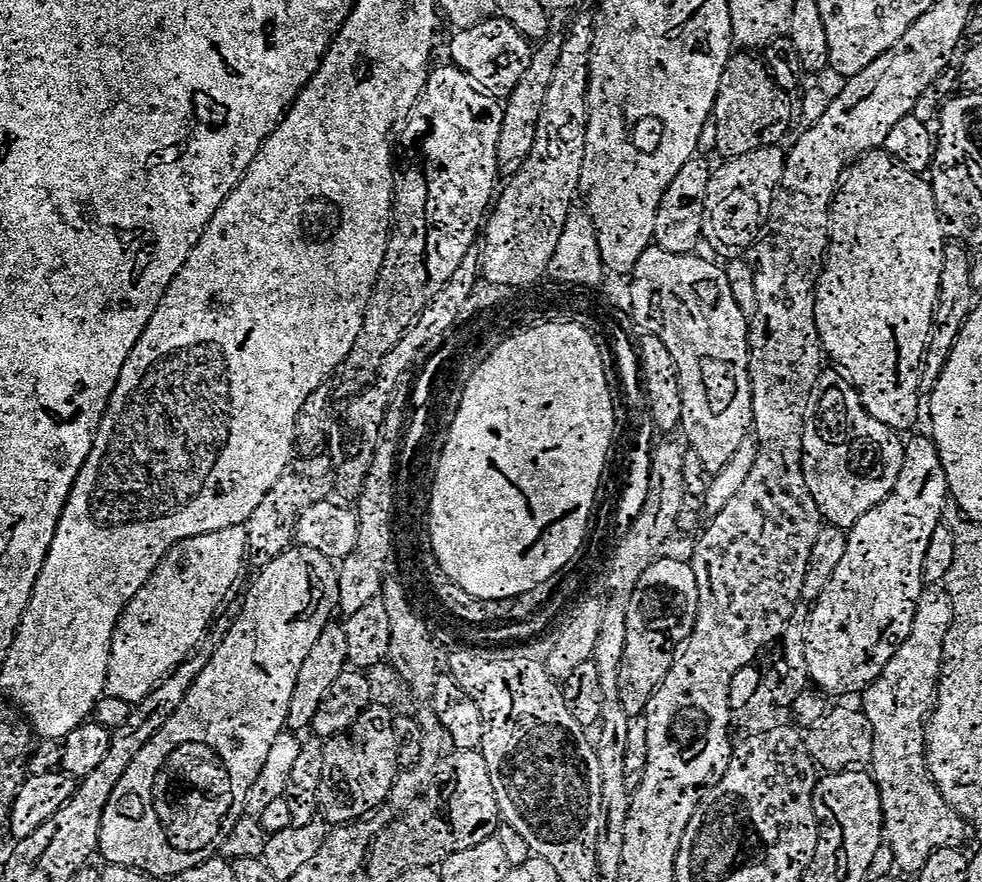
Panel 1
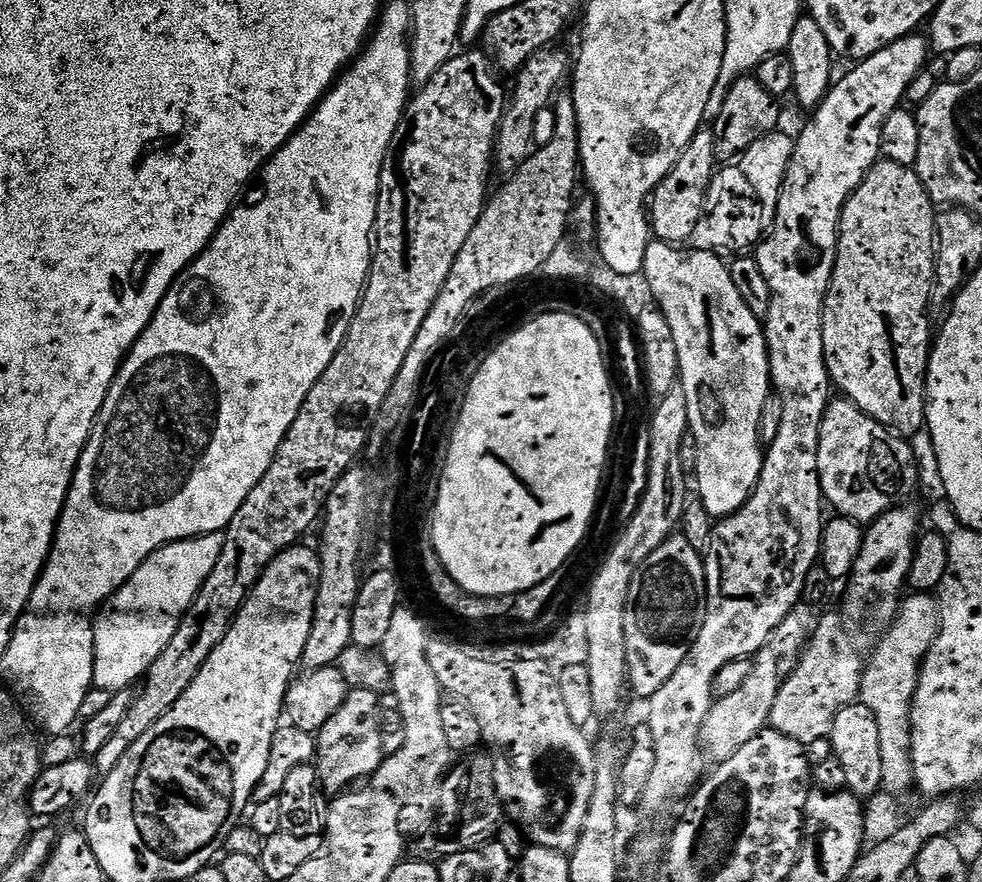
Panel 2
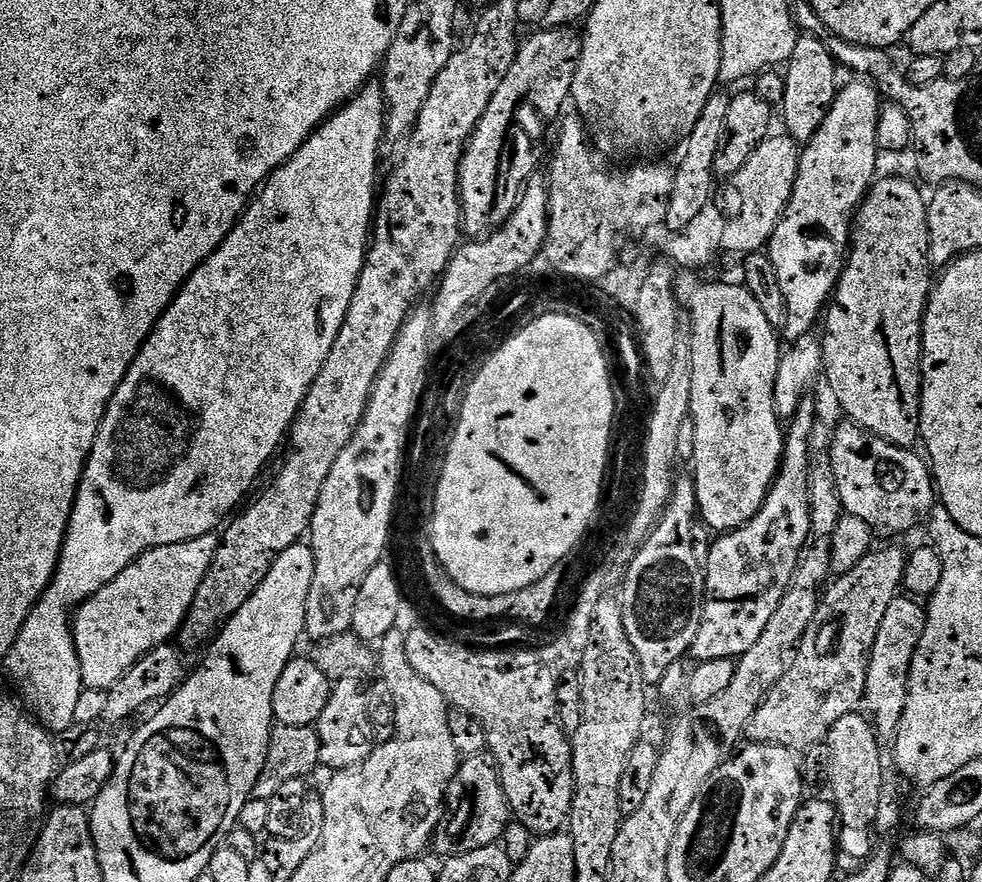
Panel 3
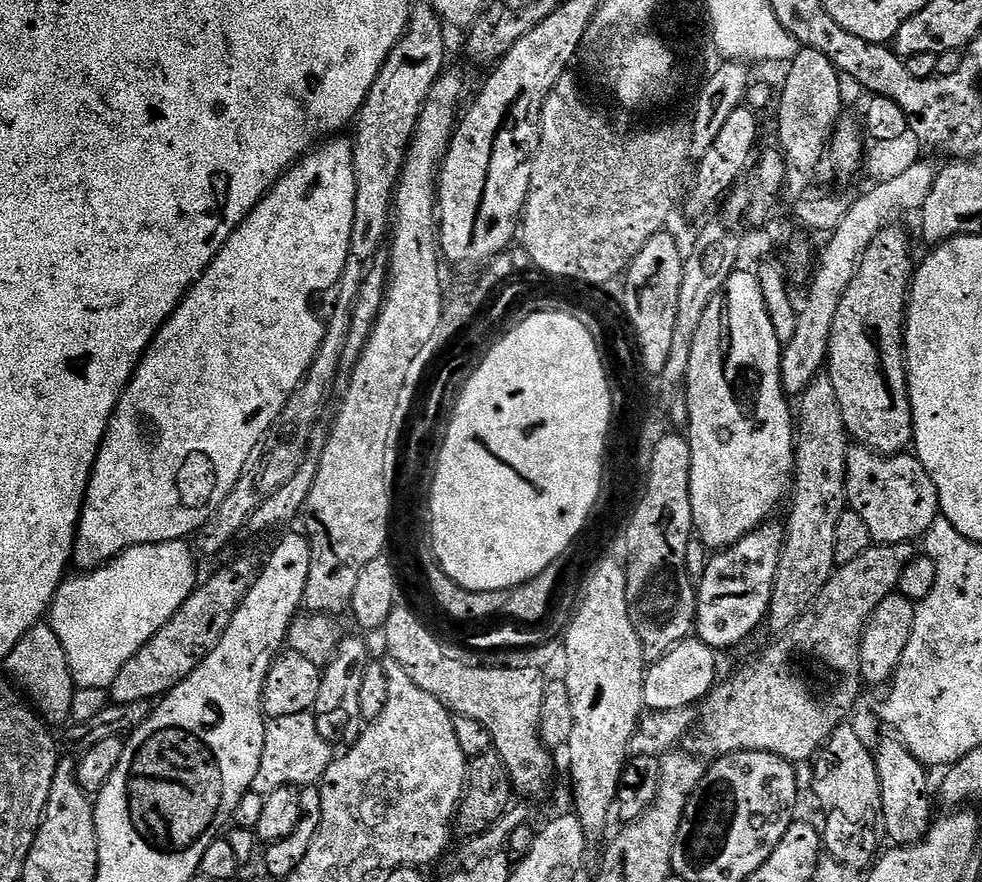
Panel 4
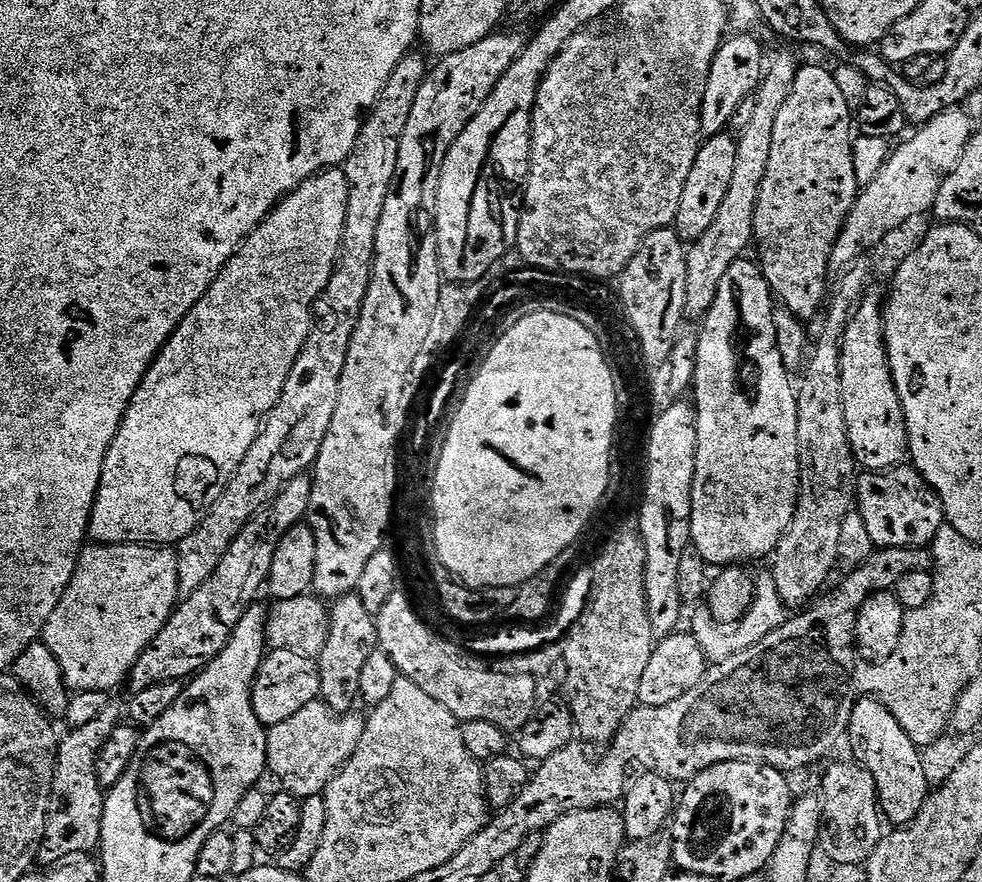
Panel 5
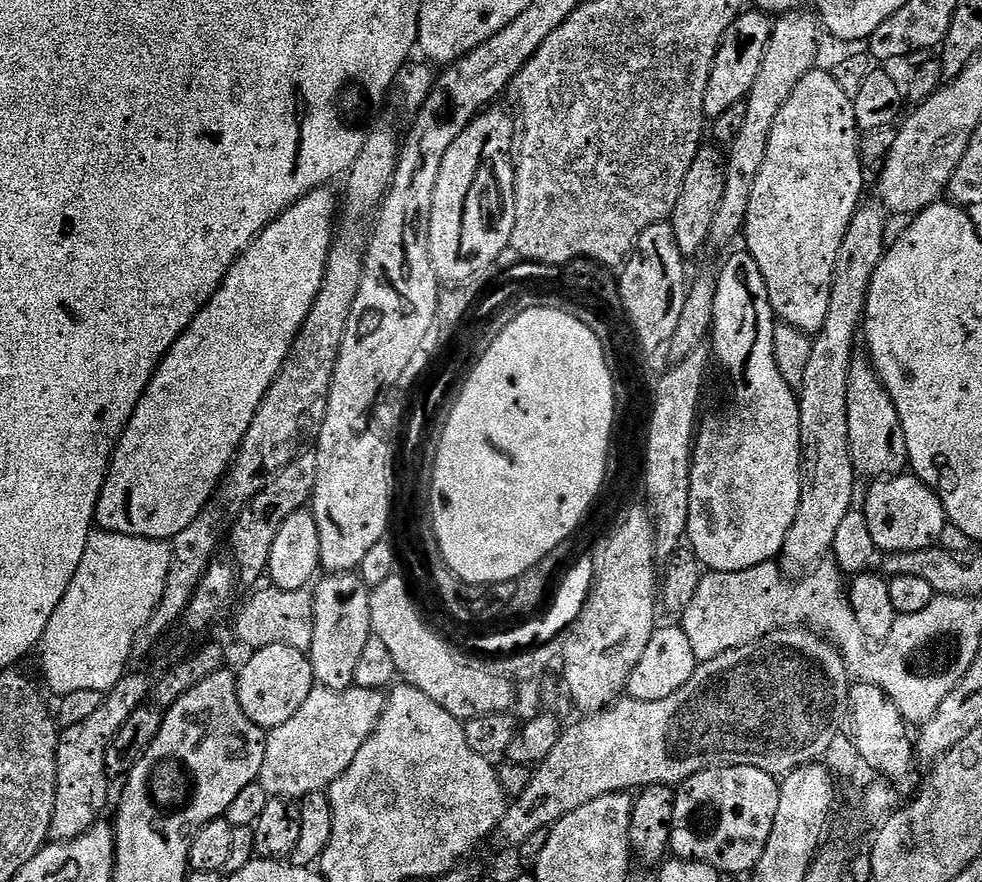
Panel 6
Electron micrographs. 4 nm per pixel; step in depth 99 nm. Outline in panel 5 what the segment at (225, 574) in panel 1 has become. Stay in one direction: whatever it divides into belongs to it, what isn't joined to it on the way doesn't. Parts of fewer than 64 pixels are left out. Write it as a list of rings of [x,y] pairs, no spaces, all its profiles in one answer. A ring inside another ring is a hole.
[[[89,543],[76,561],[74,578],[62,594],[62,602],[54,606],[54,614],[44,627],[42,642],[58,658],[62,666],[64,685],[73,693],[108,692],[127,681],[138,654],[158,638],[158,630],[176,611],[181,599],[178,586],[178,562],[175,551],[168,546],[151,544],[98,544]]]

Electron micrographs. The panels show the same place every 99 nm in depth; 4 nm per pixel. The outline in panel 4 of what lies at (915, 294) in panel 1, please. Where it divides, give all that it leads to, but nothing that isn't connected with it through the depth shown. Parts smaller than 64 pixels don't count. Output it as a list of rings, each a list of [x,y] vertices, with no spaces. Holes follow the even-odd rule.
[[[887,227],[882,231],[862,260],[861,268],[854,275],[854,280],[850,282],[849,289],[842,298],[841,306],[838,307],[838,314],[834,317],[833,332],[830,334],[828,359],[826,363],[826,374],[832,379],[834,394],[838,394],[838,406],[842,410],[844,425],[849,437],[857,445],[870,448],[874,452],[879,452],[882,456],[899,456],[905,451],[904,448],[913,443],[912,438],[912,407],[908,397],[908,375],[904,365],[904,318],[908,315],[908,290],[912,287],[912,277],[914,275],[914,260],[912,264],[912,248],[908,245],[908,236],[903,232],[902,227]]]

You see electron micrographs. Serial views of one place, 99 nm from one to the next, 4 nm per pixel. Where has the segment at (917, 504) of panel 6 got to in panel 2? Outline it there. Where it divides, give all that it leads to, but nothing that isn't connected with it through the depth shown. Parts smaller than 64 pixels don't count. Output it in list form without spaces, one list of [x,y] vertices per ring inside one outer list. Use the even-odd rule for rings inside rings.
[[[833,399],[824,411],[820,423],[820,441],[818,442],[818,462],[816,472],[820,475],[820,488],[825,501],[837,508],[839,515],[846,520],[855,520],[861,526],[867,526],[887,512],[903,496],[908,496],[916,488],[916,460],[912,457],[912,448],[907,439],[887,429],[883,424],[870,418],[853,400]]]

